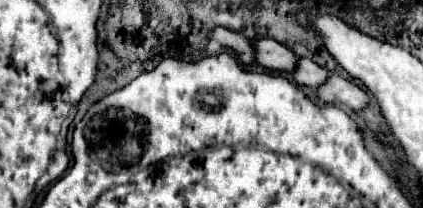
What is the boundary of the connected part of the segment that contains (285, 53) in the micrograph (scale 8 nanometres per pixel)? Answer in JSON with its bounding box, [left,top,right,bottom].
[251,38,297,70]

